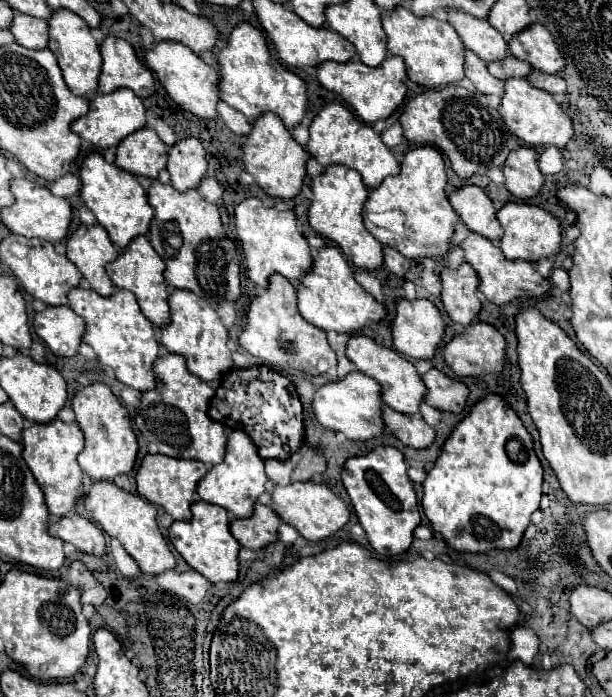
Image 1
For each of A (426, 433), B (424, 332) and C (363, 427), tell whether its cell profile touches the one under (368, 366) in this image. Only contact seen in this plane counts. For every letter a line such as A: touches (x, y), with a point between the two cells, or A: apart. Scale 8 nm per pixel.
A: touches (400, 411)
B: touches (400, 353)
C: touches (376, 381)

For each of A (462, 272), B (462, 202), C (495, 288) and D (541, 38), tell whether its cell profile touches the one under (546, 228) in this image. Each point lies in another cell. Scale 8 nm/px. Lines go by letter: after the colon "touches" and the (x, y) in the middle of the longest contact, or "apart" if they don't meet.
A: apart
B: touches (500, 225)
C: touches (512, 260)
D: apart

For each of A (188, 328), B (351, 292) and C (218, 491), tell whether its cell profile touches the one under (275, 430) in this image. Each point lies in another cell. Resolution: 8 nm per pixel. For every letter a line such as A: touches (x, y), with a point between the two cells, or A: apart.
A: touches (222, 375)
B: apart
C: touches (250, 439)

